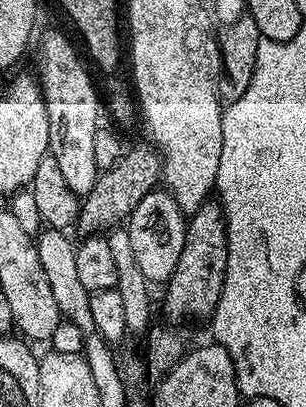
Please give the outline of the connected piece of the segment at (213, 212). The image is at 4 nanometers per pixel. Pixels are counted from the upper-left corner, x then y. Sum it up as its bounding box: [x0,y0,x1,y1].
[162,200,228,321]

